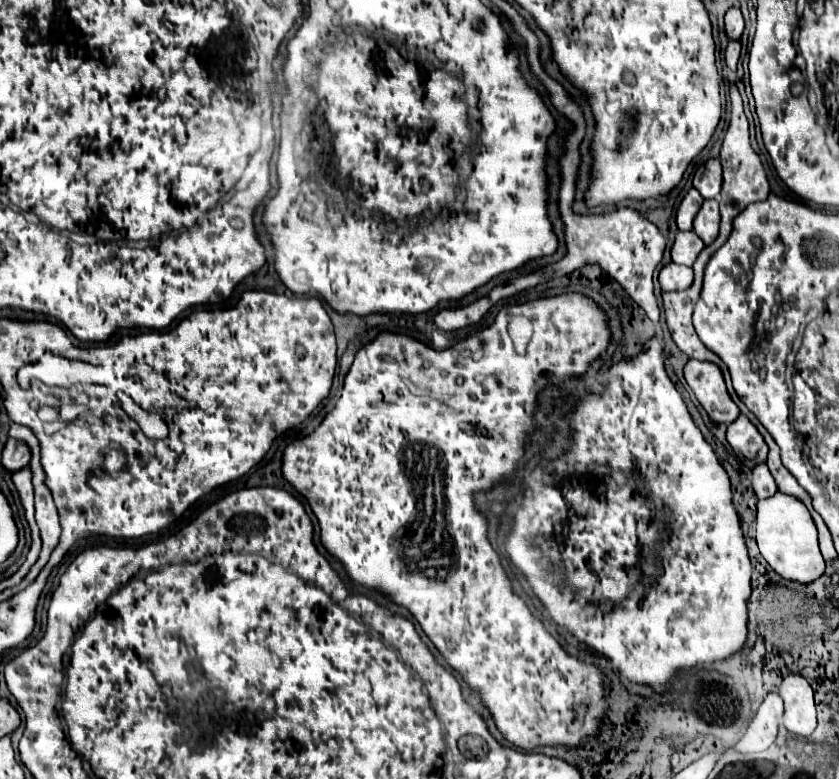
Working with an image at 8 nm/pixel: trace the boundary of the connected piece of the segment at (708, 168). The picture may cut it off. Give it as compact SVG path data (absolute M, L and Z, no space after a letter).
M708 160L694 174L694 188L704 198L718 198L722 184L722 164L720 160Z

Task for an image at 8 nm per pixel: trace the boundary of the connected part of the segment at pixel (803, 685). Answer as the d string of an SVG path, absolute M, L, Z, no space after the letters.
M790 674L780 686L784 698L784 726L796 736L810 736L816 728L814 694L806 678Z

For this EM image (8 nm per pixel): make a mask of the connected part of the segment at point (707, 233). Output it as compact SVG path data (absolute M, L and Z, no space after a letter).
M704 200L700 212L694 218L694 232L704 240L704 244L712 244L720 230L720 212L716 200Z

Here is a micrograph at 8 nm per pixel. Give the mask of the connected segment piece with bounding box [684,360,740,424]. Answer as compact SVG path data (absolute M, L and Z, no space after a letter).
M688 360L688 364L684 366L684 378L714 422L730 424L738 418L740 410L732 402L724 384L722 370L716 364Z

